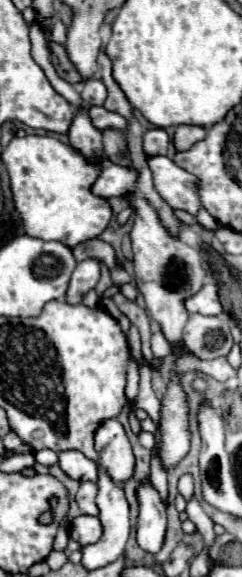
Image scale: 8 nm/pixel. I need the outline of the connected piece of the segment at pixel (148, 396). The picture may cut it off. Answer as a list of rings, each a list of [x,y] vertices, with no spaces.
[[[140,366],[140,394],[138,394],[136,400],[138,400],[138,408],[146,410],[148,416],[158,424],[158,420],[160,420],[160,400],[156,398],[150,380],[152,380],[150,368]]]

